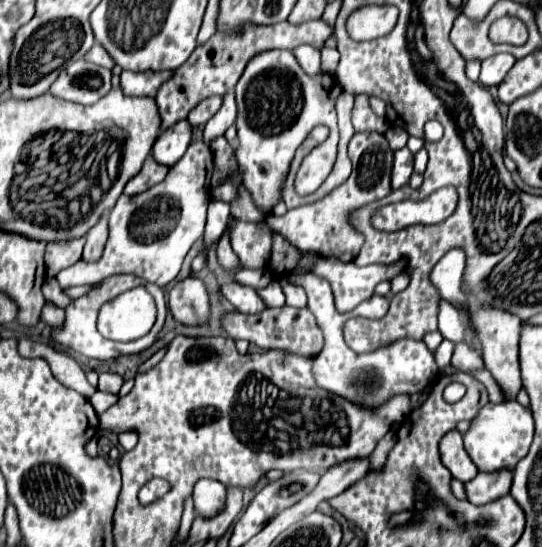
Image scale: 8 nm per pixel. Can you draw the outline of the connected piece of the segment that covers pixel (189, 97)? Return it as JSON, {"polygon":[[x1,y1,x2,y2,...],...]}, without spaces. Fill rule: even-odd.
{"polygon":[[312,20,304,24,290,24,290,22,278,22,276,26,246,26,236,38,220,38,220,34,214,34,204,46,196,46,188,62,176,70,176,78,168,80,164,88,160,88,160,94,156,96,156,106,160,110,160,132,174,126,176,122,184,120,188,112,202,102,208,96,224,96,230,90,234,90,236,82,240,80,246,64,250,58,264,50,294,50,300,44,310,44,316,48,322,48,326,38,330,38,332,30,322,20]]}

